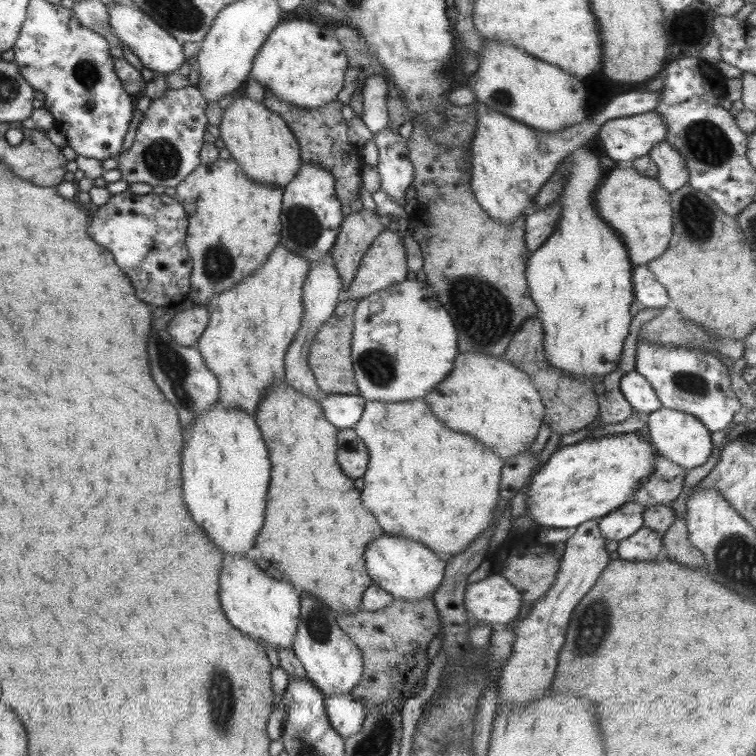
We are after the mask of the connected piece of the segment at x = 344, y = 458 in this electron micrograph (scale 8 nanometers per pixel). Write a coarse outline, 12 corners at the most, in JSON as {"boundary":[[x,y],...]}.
{"boundary":[[353,429],[337,431],[337,464],[347,478],[362,477],[368,463]]}

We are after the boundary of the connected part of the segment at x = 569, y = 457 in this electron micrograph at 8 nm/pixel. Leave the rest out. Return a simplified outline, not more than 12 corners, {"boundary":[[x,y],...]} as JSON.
{"boundary":[[635,431],[560,445],[525,489],[540,528],[632,498],[654,451]]}

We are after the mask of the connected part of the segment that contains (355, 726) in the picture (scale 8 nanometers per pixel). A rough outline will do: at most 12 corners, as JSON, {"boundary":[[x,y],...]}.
{"boundary":[[350,692],[324,697],[329,725],[344,740],[368,712]]}

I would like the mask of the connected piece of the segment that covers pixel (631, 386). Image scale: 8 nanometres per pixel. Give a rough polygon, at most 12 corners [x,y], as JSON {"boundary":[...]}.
{"boundary":[[637,371],[623,373],[618,387],[631,408],[647,415],[662,407]]}

